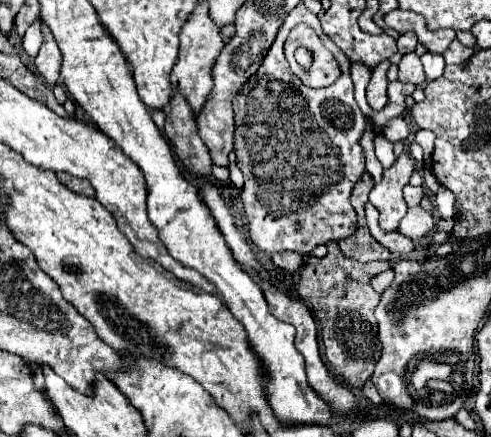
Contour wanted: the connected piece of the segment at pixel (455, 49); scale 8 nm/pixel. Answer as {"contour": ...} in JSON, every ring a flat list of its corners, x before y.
{"contour":[[454,40,442,56,444,56,445,63,448,65,462,64,462,62,466,62,472,54,474,54,474,48,466,48,466,46,460,44,460,40]]}

